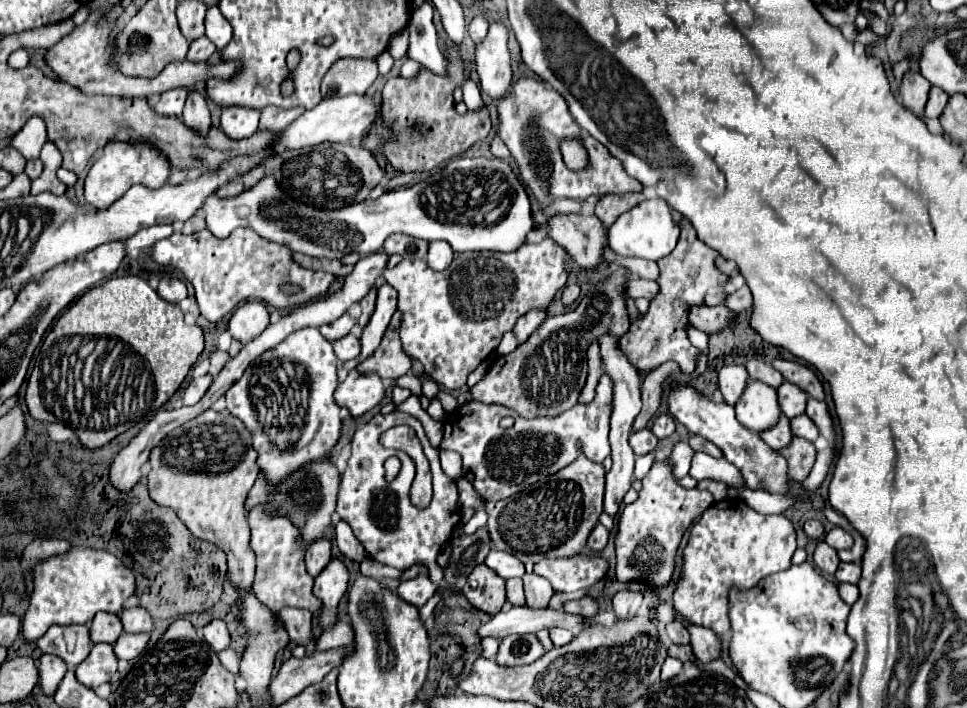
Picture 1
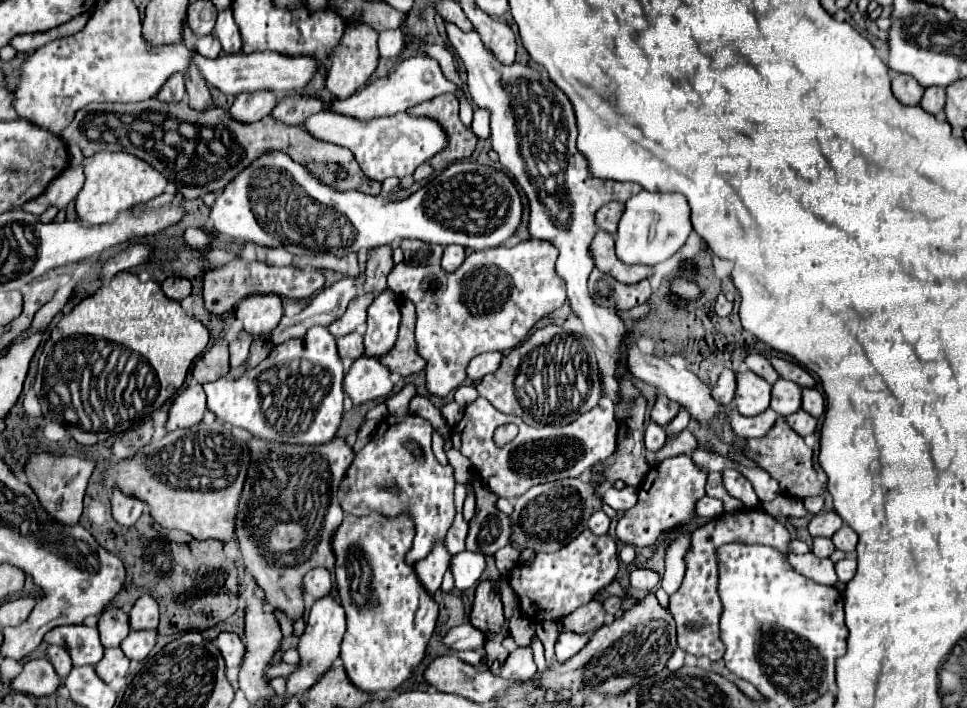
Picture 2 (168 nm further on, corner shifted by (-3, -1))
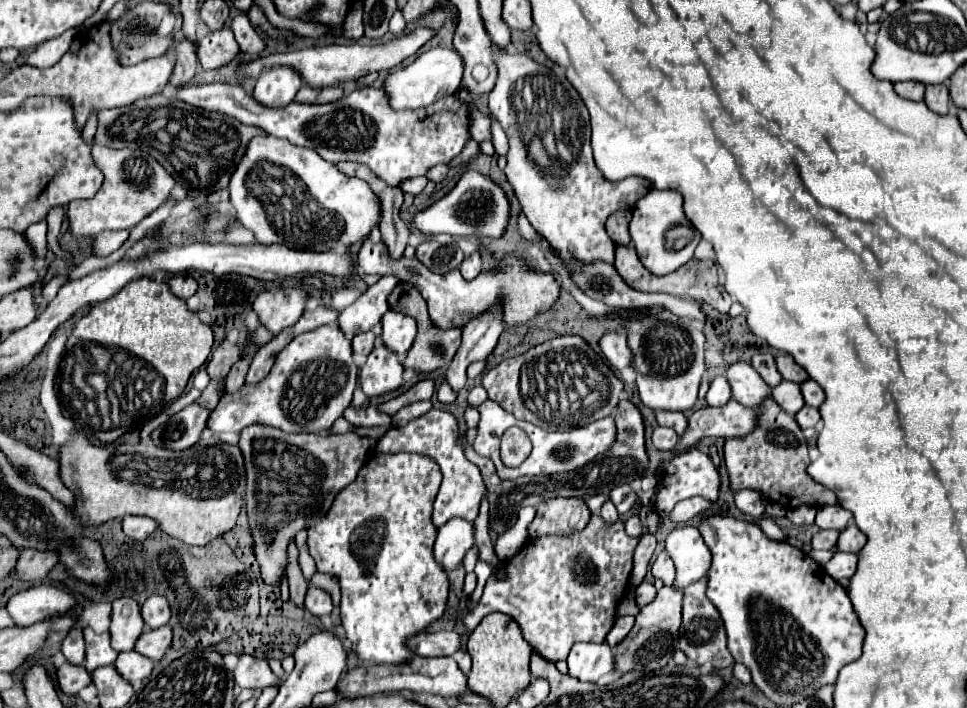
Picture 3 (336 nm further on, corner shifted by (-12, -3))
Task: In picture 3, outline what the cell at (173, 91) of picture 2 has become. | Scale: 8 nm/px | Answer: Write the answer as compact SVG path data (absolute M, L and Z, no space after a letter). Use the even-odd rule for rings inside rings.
M183 41L175 47L175 71L171 75L171 85L175 89L185 87L191 83L193 75L197 71L197 51L191 41Z

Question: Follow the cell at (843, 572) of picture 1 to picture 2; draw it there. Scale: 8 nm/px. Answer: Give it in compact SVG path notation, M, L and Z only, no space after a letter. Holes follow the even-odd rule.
M846 557L846 559L838 561L838 563L836 563L836 573L838 573L838 579L840 579L842 583L848 583L848 581L854 577L854 573L856 573L856 559Z

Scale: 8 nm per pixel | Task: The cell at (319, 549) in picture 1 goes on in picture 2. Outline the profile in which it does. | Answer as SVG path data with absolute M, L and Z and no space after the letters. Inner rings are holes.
M322 567L312 569L306 577L304 577L304 593L310 595L314 601L326 597L326 593L330 593L332 589L332 579L330 573Z

